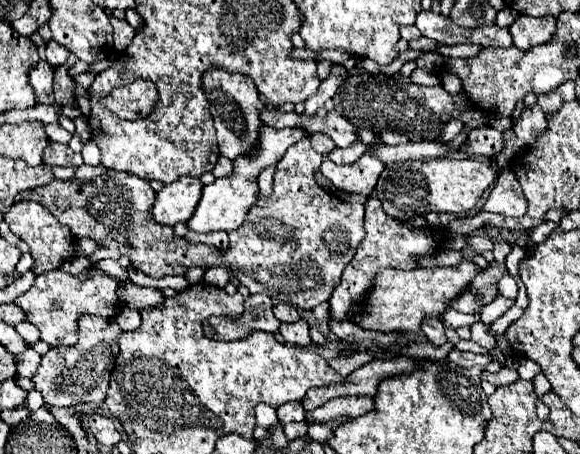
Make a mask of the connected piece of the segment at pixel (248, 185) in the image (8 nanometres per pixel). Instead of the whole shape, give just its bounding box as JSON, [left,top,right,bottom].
[187,126,309,232]

